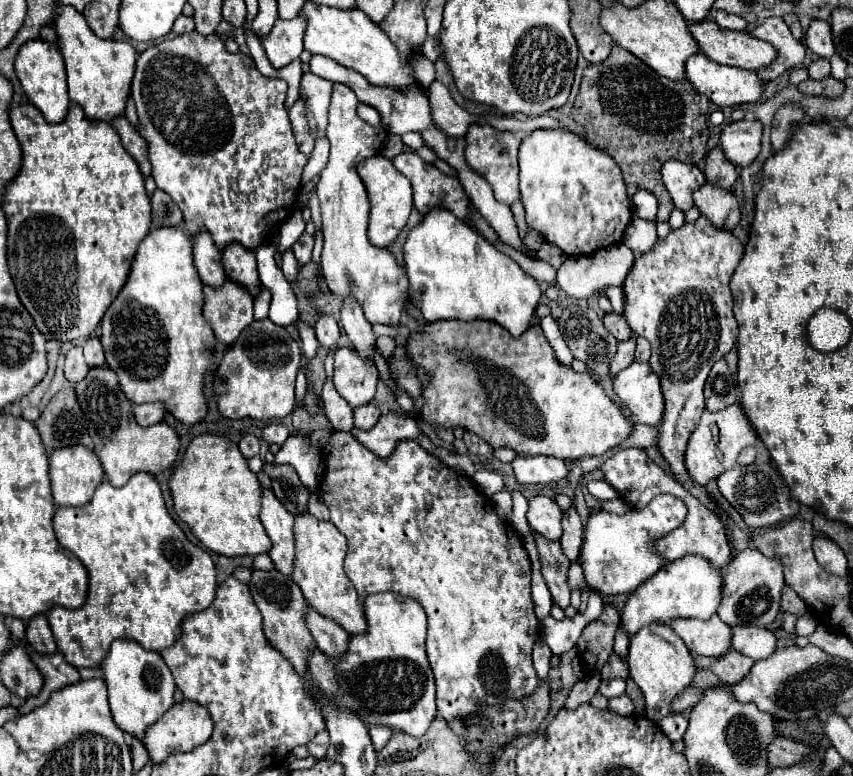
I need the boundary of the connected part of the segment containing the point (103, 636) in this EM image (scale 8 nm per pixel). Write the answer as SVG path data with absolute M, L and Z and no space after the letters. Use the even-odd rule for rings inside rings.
M146 472L134 474L126 486L114 488L104 480L90 504L86 506L60 506L54 514L54 530L62 548L74 552L88 568L90 588L88 600L78 610L62 606L52 608L46 618L58 642L58 650L66 662L76 668L100 666L110 650L112 640L134 640L146 650L160 652L178 640L180 626L188 614L206 610L216 596L216 568L210 554L194 546L182 532L182 528L170 518L162 490L154 476Z

